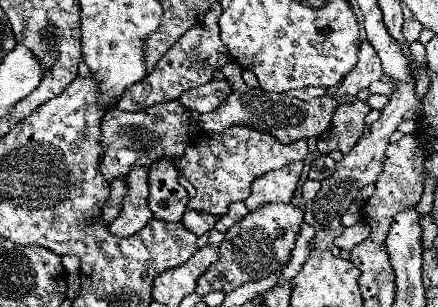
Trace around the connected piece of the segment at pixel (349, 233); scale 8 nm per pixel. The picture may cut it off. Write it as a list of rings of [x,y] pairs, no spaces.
[[[360,219],[356,225],[352,225],[352,227],[346,227],[344,231],[342,231],[342,235],[338,235],[336,239],[334,239],[334,245],[338,247],[338,249],[352,249],[352,247],[356,247],[358,243],[362,243],[366,237],[370,235],[370,227],[368,227],[368,223],[364,223],[364,219]]]

